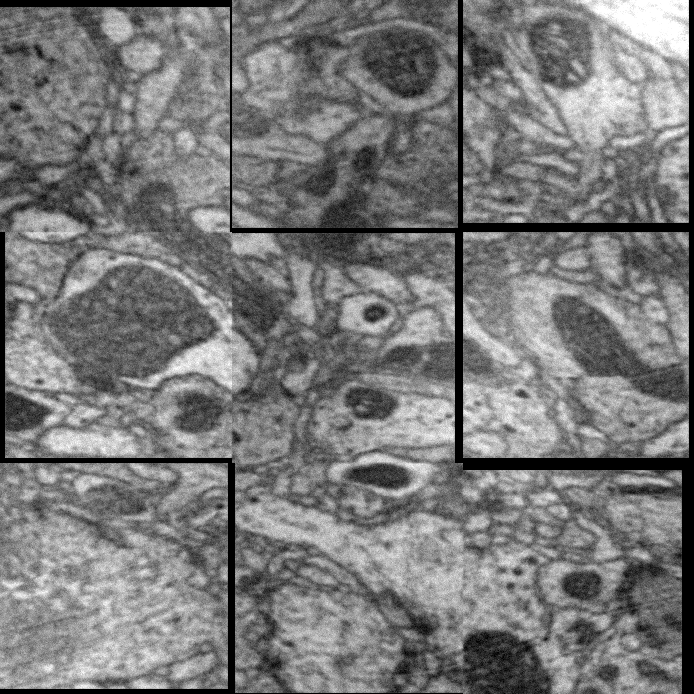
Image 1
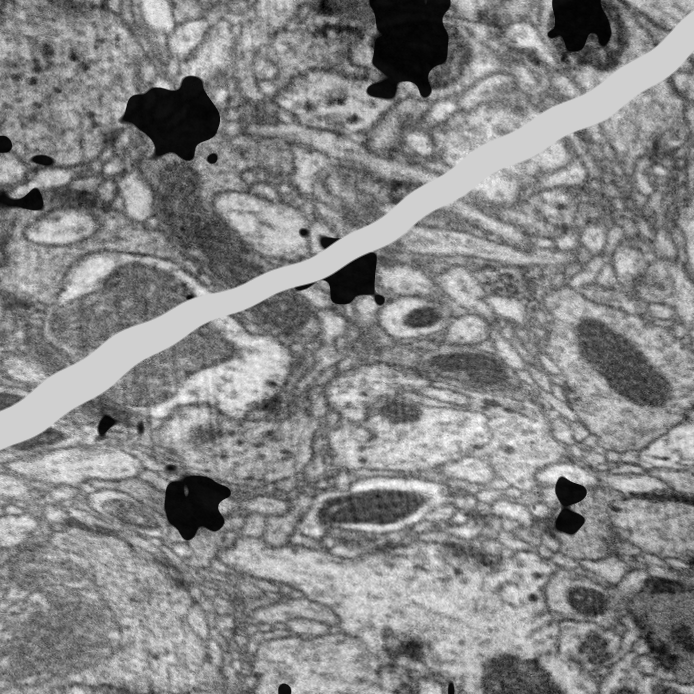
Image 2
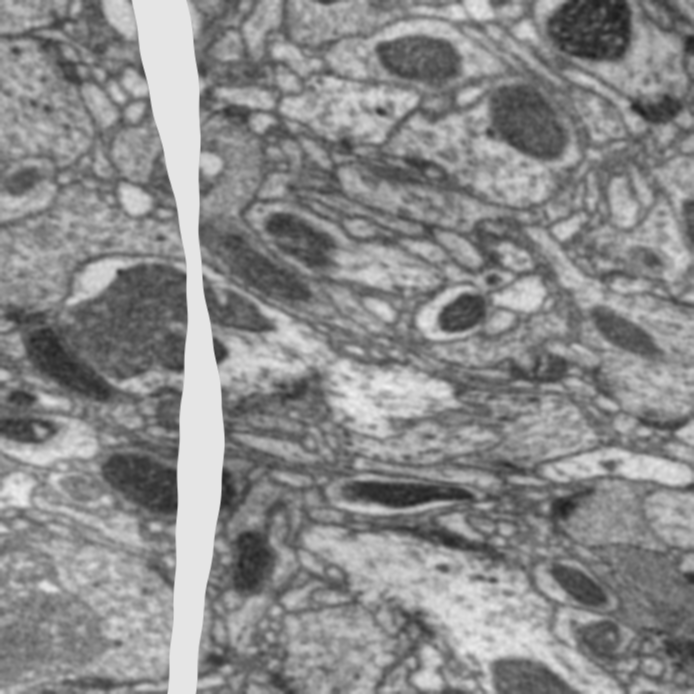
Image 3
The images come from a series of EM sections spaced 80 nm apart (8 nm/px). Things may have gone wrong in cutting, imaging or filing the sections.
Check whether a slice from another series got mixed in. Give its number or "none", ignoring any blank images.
none

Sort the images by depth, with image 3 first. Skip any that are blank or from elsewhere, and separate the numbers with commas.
3, 2, 1

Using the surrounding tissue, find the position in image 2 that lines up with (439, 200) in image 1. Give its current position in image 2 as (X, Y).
(485, 216)

